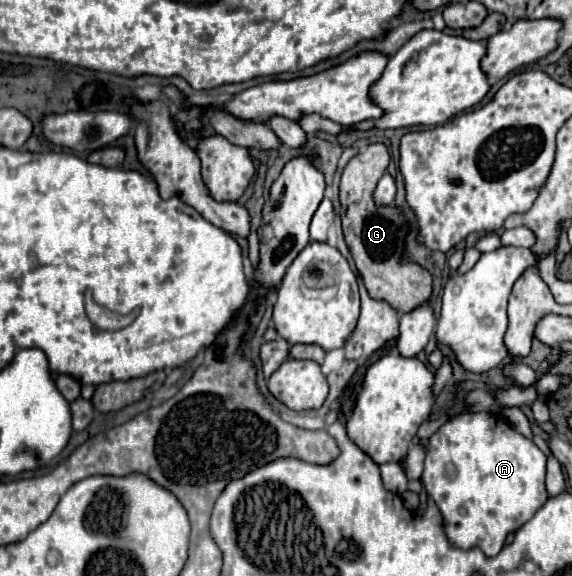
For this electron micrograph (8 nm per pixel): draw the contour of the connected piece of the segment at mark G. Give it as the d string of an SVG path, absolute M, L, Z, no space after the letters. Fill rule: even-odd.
M371 144L359 152L341 176L341 220L345 240L353 252L357 270L373 298L389 302L401 314L417 308L431 298L431 274L417 262L403 262L405 214L397 206L377 206L373 200L375 186L389 166L389 150L385 144ZM403 226L403 240L401 240Z

